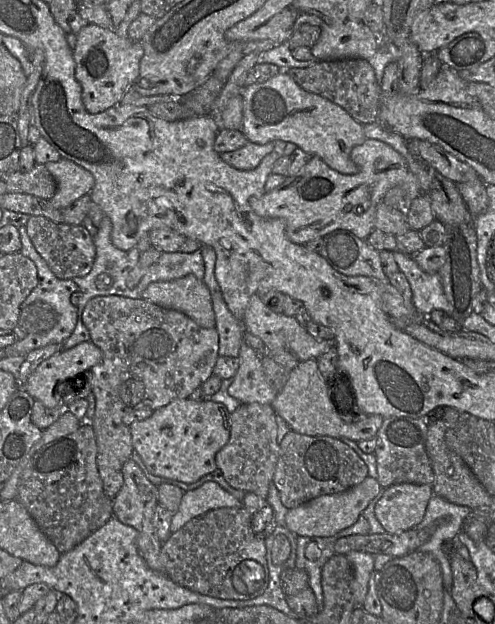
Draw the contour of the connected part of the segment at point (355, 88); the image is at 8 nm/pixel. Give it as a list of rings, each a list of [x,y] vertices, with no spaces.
[[[317,60],[309,67],[291,68],[287,73],[302,89],[341,106],[359,123],[365,125],[379,120],[381,87],[368,60]]]

